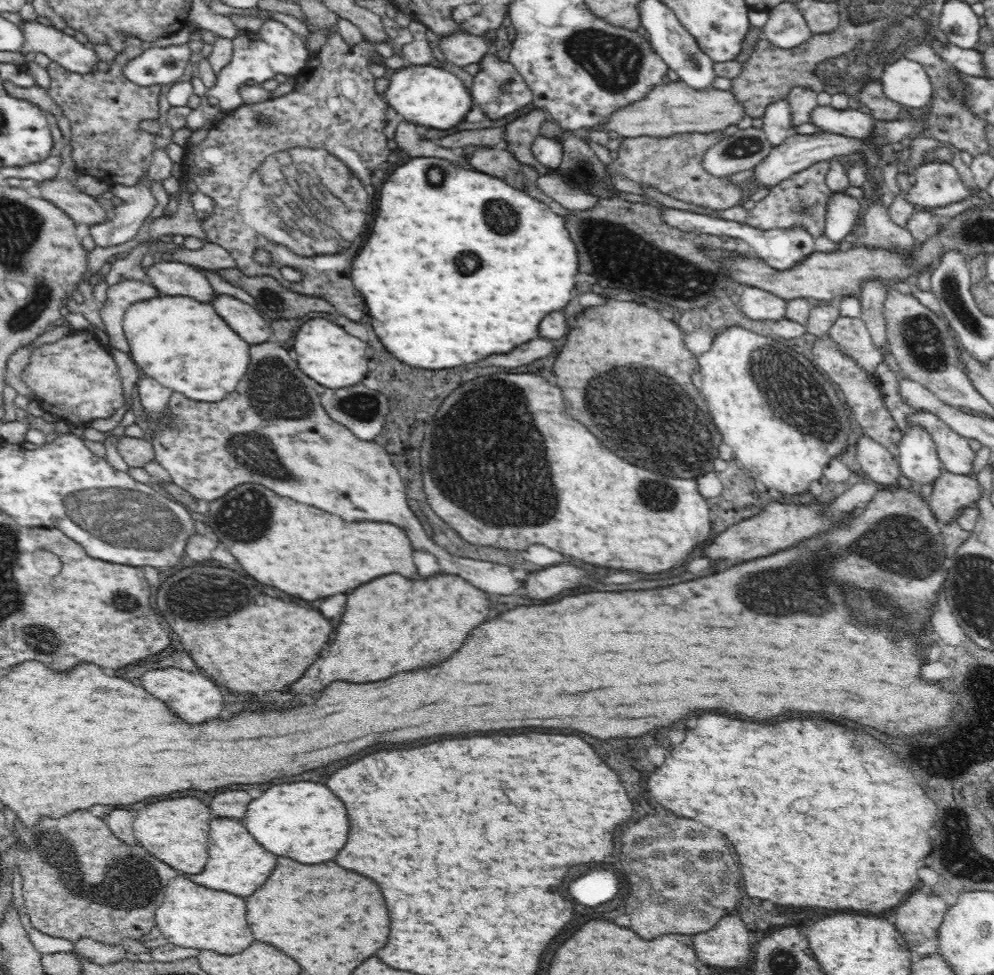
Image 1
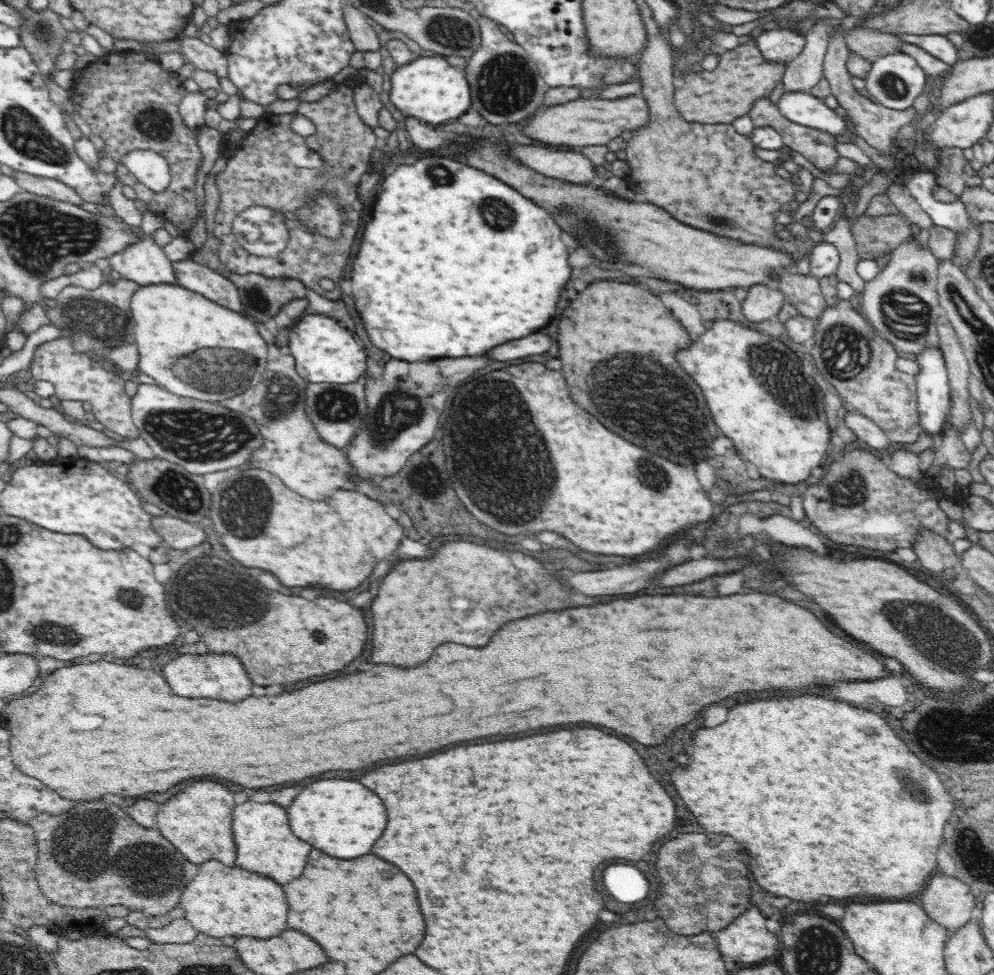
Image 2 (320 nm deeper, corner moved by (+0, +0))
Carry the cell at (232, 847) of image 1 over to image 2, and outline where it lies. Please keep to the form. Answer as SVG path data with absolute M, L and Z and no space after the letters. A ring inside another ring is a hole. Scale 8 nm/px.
M244 802L234 808L232 820L232 838L235 844L236 860L233 866L240 866L242 870L252 870L258 874L268 874L280 884L290 882L304 870L304 862L308 862L310 846L304 842L296 842L288 830L284 830L284 808L280 804L258 804L258 802Z

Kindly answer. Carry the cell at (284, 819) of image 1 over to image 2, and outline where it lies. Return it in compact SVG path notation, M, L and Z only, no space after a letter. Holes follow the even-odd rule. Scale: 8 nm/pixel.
M334 778L334 780L320 780L306 786L288 808L288 814L290 814L290 828L298 838L306 840L314 848L334 858L344 858L344 860L368 854L368 846L372 846L372 842L380 838L380 830L384 830L384 806L376 802L376 794L372 794L370 790L366 790L366 786L360 786L360 782L354 780Z

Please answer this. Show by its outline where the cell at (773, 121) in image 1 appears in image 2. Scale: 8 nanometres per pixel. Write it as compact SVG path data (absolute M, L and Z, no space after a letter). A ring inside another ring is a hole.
M816 19L814 24L807 28L802 34L805 36L804 51L795 59L787 64L783 80L784 92L808 92L823 77L824 60L827 54L829 35L827 34L826 20Z

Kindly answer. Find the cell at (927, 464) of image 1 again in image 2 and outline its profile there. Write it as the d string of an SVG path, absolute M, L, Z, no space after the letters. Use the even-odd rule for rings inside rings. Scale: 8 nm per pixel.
M939 345L924 348L916 355L915 361L919 364L916 394L920 427L922 432L935 436L939 442L950 410L950 379L946 361Z

